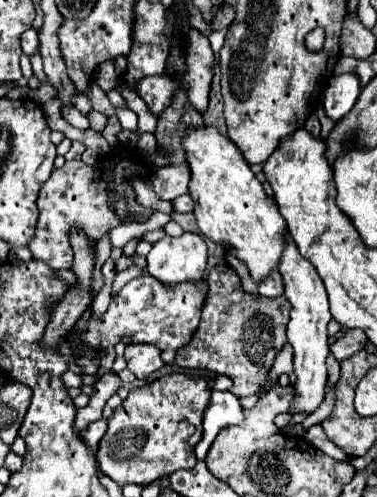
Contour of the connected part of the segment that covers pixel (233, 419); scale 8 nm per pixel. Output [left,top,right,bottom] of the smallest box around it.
[195,392,243,460]

